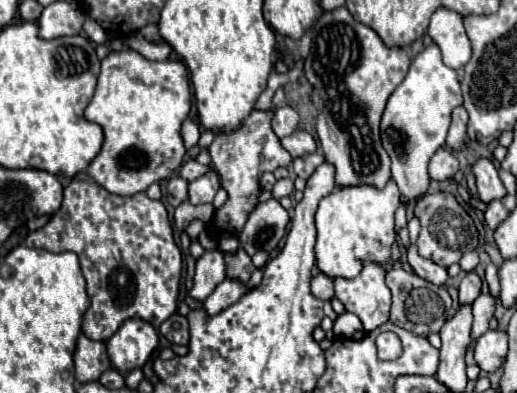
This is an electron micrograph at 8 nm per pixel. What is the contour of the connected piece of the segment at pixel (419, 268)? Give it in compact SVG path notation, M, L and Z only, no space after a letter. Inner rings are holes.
M411 239L411 245L407 249L407 259L409 259L409 265L413 267L413 271L427 279L429 283L435 283L435 285L445 285L445 281L449 279L447 275L447 269L443 265L437 265L433 261L427 261L423 259L421 255L417 255L417 247L415 247L415 239Z

